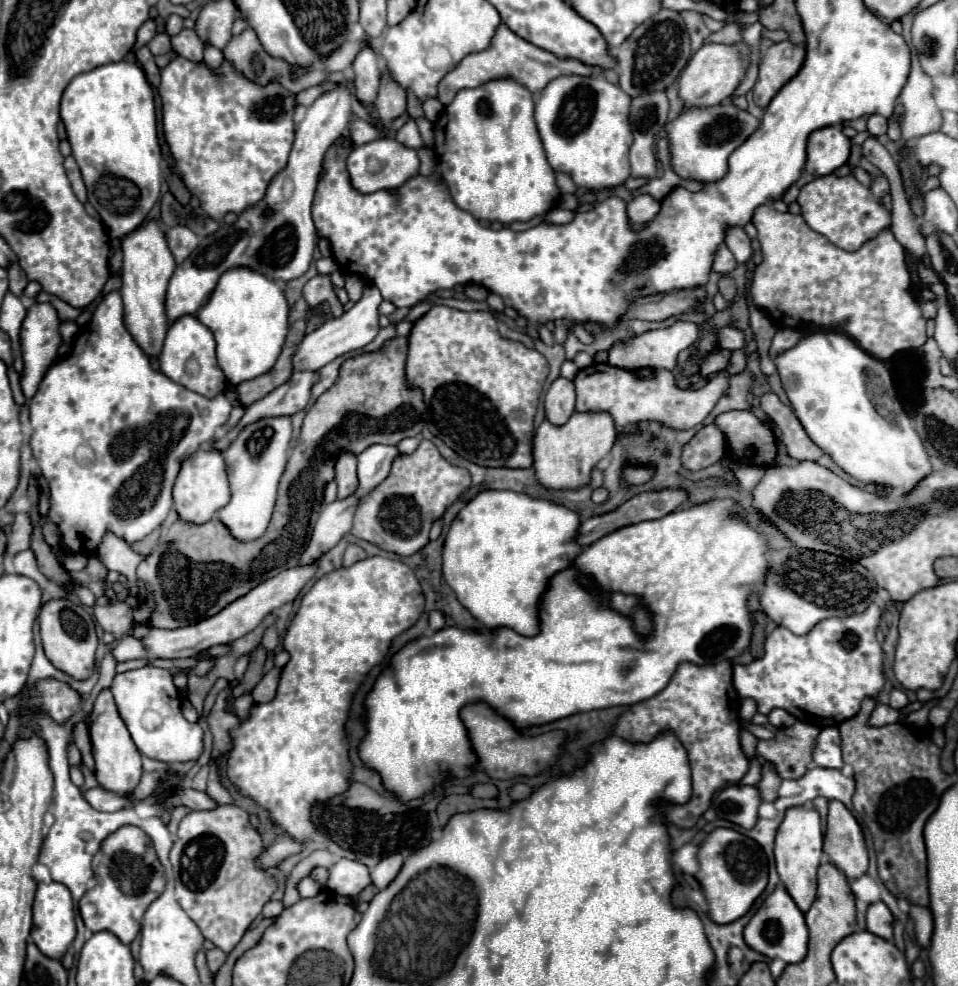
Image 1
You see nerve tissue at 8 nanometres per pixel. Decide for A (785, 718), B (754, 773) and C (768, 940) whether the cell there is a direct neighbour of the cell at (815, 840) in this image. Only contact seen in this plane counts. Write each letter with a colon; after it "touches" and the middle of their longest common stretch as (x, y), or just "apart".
A: apart
B: apart
C: touches (791, 898)

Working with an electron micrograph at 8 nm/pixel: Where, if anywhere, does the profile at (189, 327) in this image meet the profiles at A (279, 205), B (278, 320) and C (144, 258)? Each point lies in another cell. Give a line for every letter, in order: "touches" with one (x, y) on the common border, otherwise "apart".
A: touches (183, 315)
B: touches (215, 349)
C: touches (163, 341)

